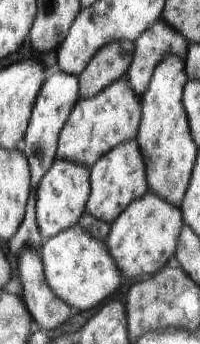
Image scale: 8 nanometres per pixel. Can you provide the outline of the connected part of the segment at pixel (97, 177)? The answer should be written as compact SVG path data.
M136 138L130 139L128 142L120 143L120 146L104 155L90 168L90 194L86 210L92 217L112 224L132 202L148 191L146 167L138 141Z

